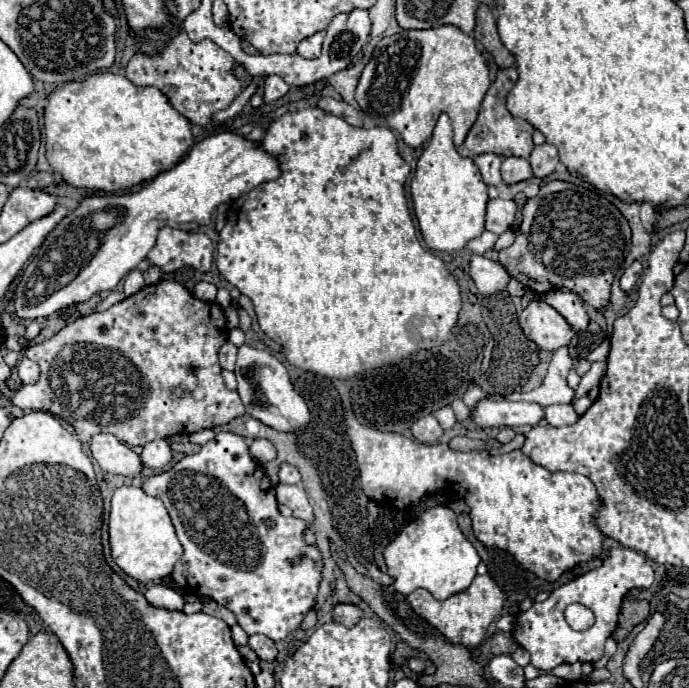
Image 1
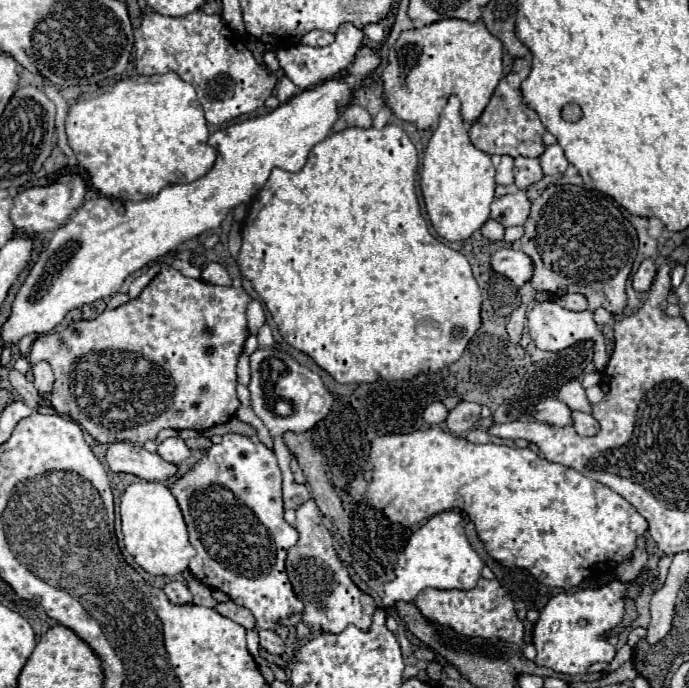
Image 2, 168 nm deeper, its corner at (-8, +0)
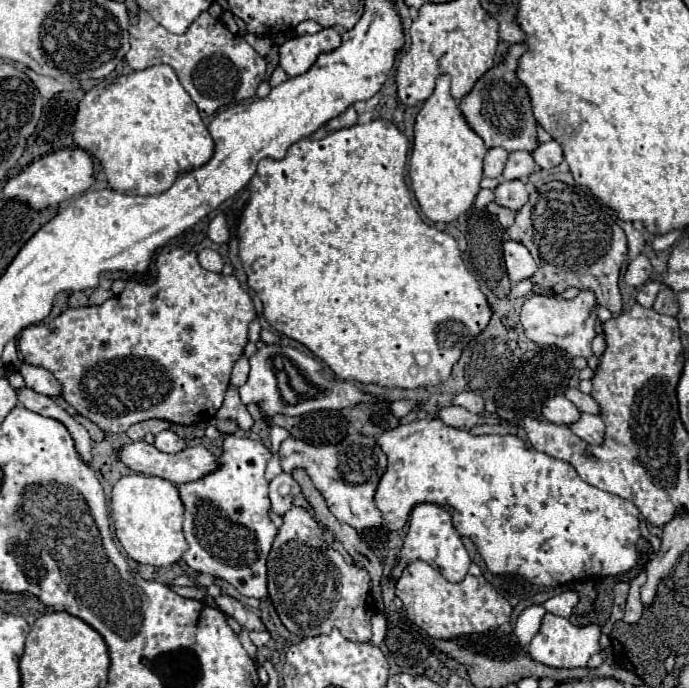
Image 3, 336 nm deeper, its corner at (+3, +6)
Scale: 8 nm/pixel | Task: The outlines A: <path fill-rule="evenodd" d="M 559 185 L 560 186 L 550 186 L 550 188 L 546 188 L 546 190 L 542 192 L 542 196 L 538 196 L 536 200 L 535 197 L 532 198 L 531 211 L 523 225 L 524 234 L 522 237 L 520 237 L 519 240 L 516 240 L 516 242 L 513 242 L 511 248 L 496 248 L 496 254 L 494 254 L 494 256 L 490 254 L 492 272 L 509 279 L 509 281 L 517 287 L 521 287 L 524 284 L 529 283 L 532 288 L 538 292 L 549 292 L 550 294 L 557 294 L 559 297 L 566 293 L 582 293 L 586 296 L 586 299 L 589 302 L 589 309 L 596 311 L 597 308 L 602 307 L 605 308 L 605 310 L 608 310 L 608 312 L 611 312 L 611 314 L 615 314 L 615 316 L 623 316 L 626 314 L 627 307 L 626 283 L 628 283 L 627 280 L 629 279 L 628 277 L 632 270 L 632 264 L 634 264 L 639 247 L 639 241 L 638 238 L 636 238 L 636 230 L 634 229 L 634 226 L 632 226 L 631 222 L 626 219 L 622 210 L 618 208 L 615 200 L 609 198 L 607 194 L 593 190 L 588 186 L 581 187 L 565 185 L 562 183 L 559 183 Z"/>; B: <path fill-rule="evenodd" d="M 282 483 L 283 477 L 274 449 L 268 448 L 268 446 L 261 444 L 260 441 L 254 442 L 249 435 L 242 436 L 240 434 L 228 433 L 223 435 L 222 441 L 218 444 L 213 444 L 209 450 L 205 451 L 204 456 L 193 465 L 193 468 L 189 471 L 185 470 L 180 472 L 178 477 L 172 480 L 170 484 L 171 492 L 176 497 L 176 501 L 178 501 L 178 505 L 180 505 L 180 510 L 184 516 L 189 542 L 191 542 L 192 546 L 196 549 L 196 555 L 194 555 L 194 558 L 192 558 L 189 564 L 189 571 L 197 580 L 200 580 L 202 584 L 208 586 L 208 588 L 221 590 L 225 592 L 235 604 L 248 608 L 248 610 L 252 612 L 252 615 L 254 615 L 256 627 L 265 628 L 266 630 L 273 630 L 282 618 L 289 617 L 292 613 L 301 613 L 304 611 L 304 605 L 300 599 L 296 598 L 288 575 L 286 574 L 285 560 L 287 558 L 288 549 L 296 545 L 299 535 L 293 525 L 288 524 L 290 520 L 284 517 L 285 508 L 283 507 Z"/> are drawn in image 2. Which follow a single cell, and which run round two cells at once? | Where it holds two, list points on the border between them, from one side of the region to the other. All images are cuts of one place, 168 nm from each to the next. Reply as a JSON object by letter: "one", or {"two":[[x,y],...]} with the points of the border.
{"A":{"two":[[511,247],[520,249],[532,260],[534,268],[529,282]]},"B":"one"}

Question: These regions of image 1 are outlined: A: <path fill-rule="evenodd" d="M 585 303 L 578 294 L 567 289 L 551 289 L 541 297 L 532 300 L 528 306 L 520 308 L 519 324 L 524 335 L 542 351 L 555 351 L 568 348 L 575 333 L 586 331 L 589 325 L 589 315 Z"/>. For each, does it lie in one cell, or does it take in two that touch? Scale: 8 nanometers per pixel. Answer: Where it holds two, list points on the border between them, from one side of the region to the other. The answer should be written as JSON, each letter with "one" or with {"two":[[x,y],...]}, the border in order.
{"A":{"two":[[541,296],[544,301],[560,314],[574,333]]}}

